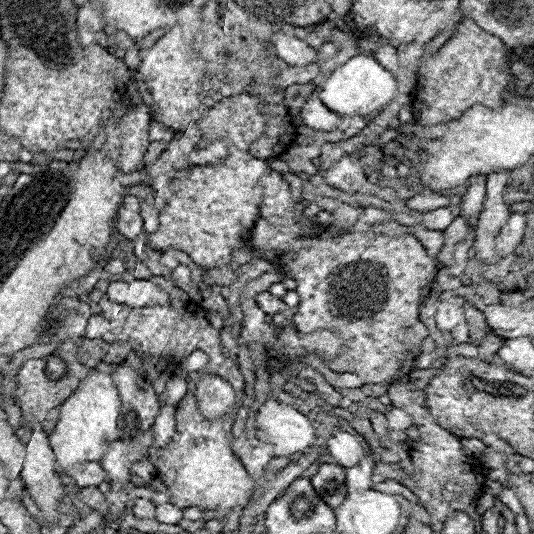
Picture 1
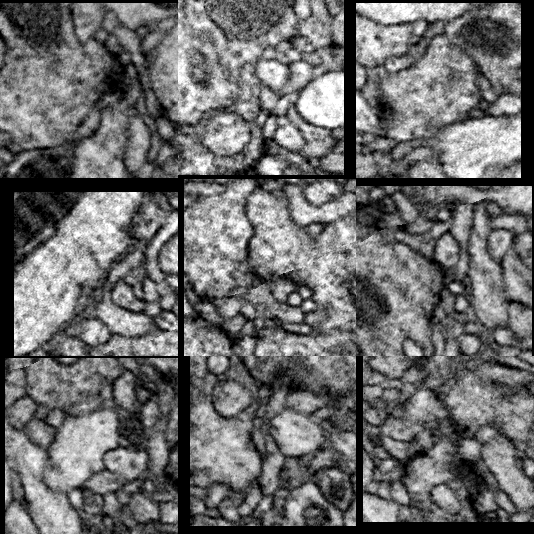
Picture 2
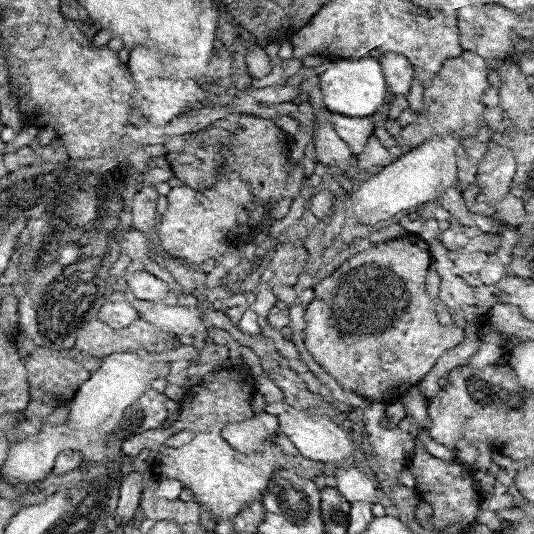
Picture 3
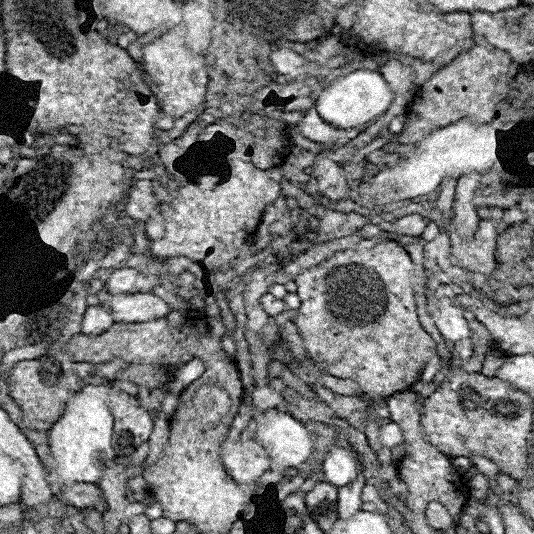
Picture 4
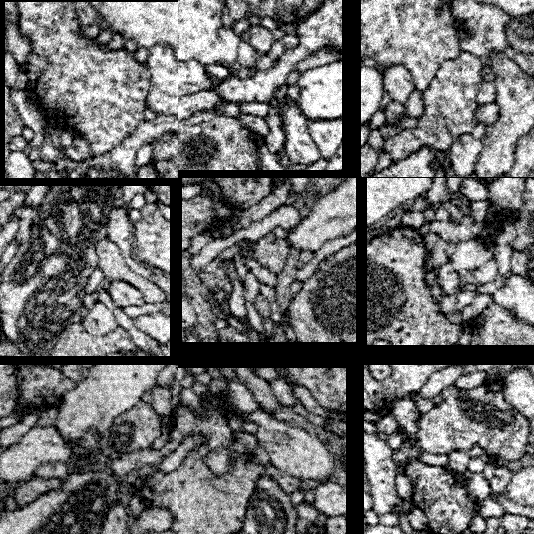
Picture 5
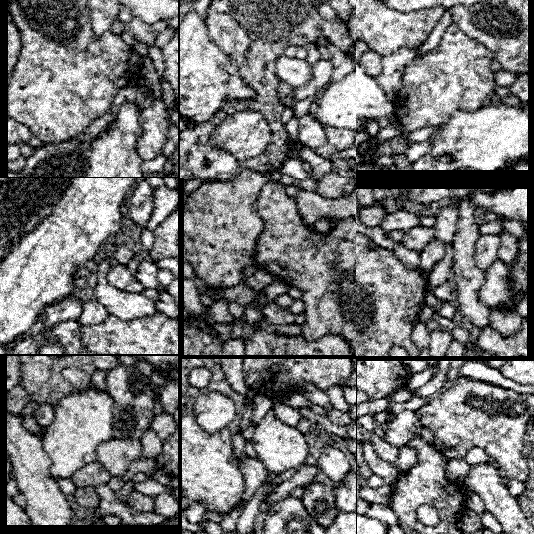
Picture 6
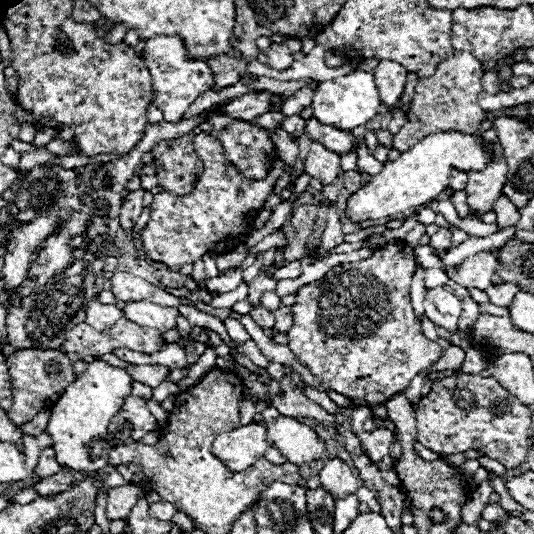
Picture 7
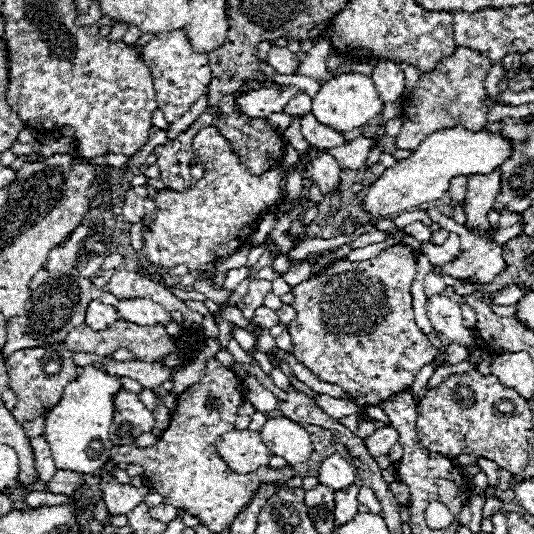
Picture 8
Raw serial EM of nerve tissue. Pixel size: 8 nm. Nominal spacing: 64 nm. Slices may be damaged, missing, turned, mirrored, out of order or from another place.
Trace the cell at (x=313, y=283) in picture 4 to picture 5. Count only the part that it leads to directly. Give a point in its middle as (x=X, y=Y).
(x=379, y=292)

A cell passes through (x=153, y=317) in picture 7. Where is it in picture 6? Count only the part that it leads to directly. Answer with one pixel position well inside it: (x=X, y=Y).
(x=125, y=307)

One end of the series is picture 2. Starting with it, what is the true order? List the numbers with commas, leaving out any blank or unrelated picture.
2, 6, 1, 4, 8, 7, 3, 5

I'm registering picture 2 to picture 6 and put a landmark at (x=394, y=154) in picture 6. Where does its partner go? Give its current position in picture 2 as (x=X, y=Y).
(x=379, y=167)

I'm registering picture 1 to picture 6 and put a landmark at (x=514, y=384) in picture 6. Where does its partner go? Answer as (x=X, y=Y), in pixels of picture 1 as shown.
(x=514, y=366)

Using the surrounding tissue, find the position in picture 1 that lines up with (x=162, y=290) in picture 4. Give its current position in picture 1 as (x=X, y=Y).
(x=163, y=280)

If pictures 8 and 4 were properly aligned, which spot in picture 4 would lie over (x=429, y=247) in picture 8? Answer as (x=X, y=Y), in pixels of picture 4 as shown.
(x=421, y=242)

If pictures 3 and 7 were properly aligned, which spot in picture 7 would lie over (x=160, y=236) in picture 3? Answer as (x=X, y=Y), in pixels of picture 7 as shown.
(x=143, y=241)

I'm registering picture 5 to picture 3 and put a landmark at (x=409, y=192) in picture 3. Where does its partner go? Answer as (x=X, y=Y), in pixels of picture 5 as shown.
(x=407, y=186)

